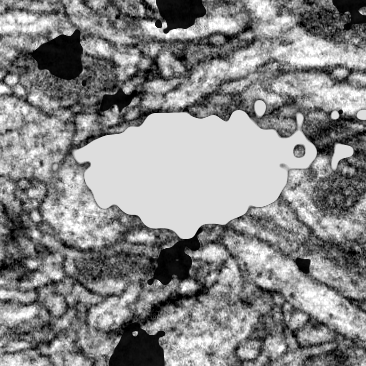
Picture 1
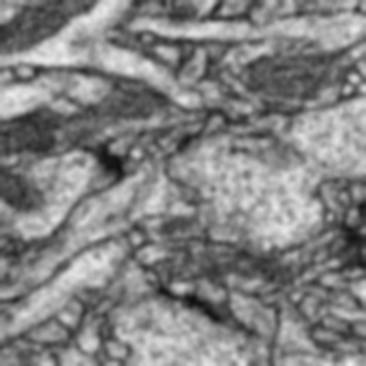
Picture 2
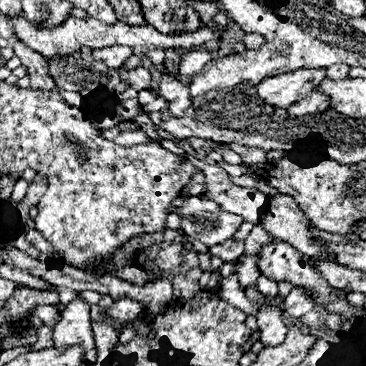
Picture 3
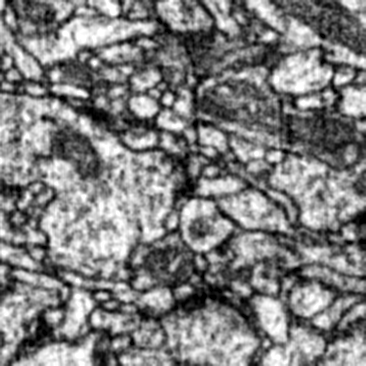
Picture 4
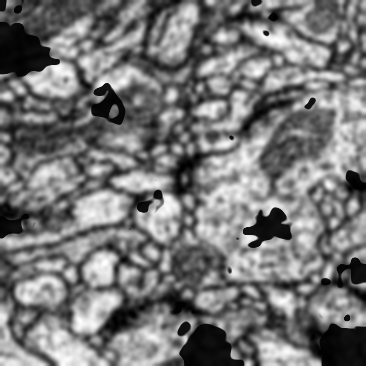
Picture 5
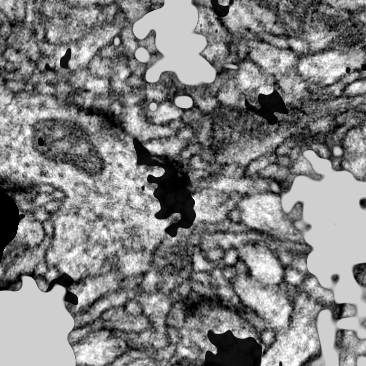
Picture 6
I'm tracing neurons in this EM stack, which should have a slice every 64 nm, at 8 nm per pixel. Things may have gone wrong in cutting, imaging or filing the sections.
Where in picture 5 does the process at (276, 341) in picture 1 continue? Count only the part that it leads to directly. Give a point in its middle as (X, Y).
(90, 311)

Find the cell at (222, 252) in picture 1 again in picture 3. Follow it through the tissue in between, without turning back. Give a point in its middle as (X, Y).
(230, 250)

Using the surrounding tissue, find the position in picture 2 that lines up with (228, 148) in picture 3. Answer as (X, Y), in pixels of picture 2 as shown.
(141, 139)

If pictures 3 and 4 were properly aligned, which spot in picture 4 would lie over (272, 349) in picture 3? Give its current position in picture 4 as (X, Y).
(277, 354)

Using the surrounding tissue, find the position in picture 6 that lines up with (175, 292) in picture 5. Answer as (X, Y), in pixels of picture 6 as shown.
(192, 290)

